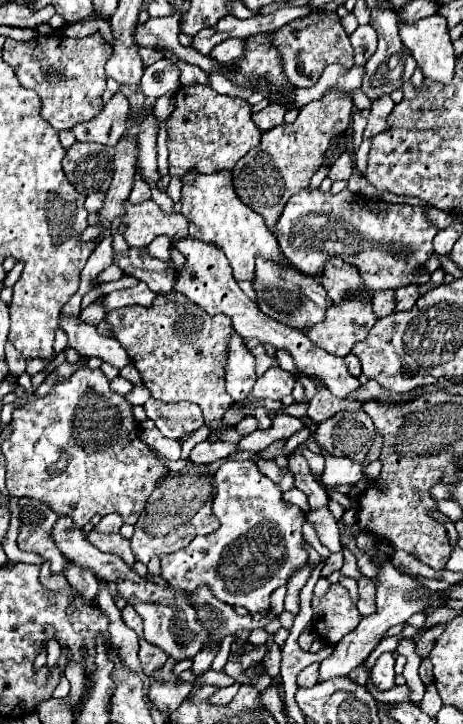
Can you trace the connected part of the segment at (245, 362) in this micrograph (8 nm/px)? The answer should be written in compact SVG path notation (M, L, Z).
M232 333L232 339L228 339L228 363L224 379L226 379L226 391L234 397L236 403L244 401L252 393L256 381L254 357L246 347L244 339L240 339L240 335L236 333Z

